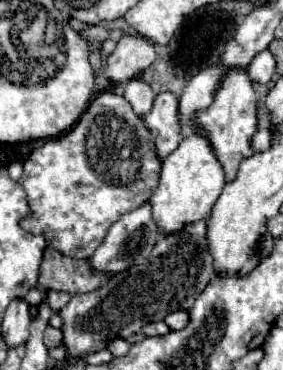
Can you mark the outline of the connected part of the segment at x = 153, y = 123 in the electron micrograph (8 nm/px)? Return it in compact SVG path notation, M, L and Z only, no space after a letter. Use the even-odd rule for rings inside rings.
M160 93L154 99L154 107L144 117L144 123L154 137L156 153L160 159L166 159L180 145L180 141L190 133L180 123L178 99L172 93Z

